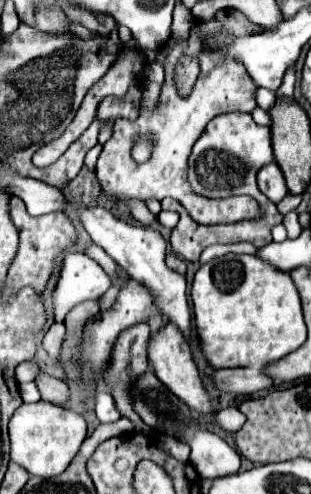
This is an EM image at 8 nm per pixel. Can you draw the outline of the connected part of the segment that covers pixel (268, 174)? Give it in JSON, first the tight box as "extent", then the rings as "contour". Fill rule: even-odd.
{"extent":[258,164,288,204],"contour":[[[266,164],[264,168],[260,168],[258,186],[260,186],[262,194],[266,194],[274,204],[278,204],[288,194],[286,180],[284,180],[284,174],[278,164]]]}

